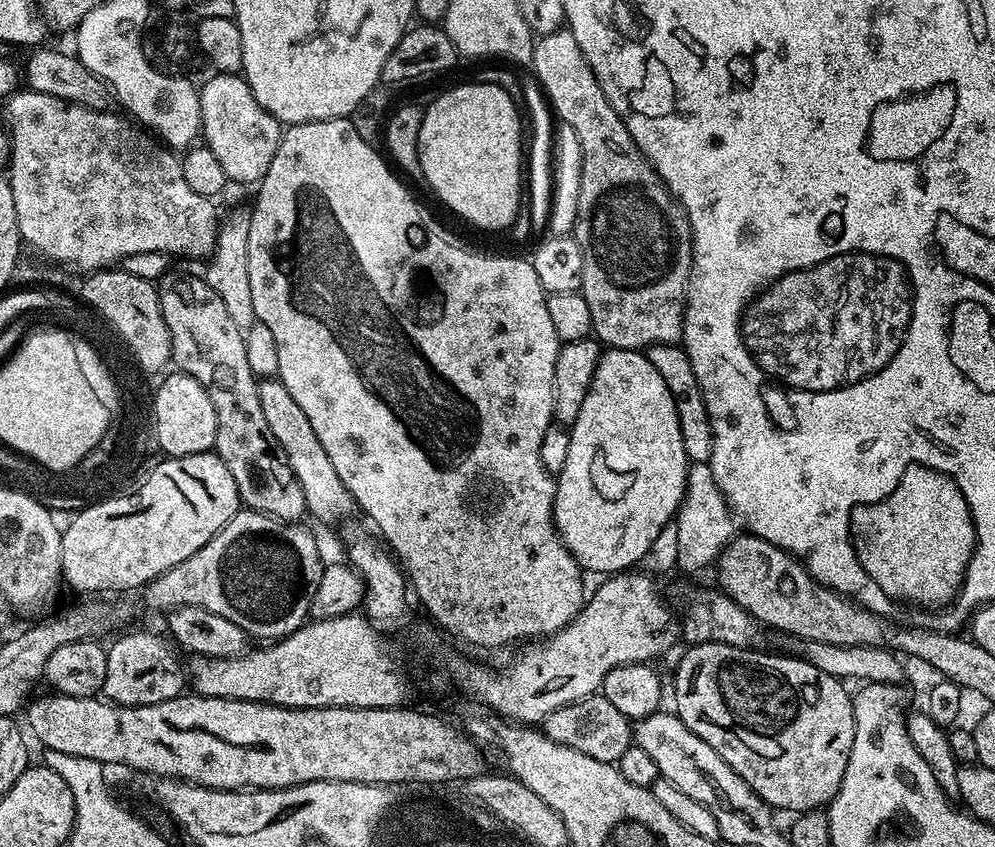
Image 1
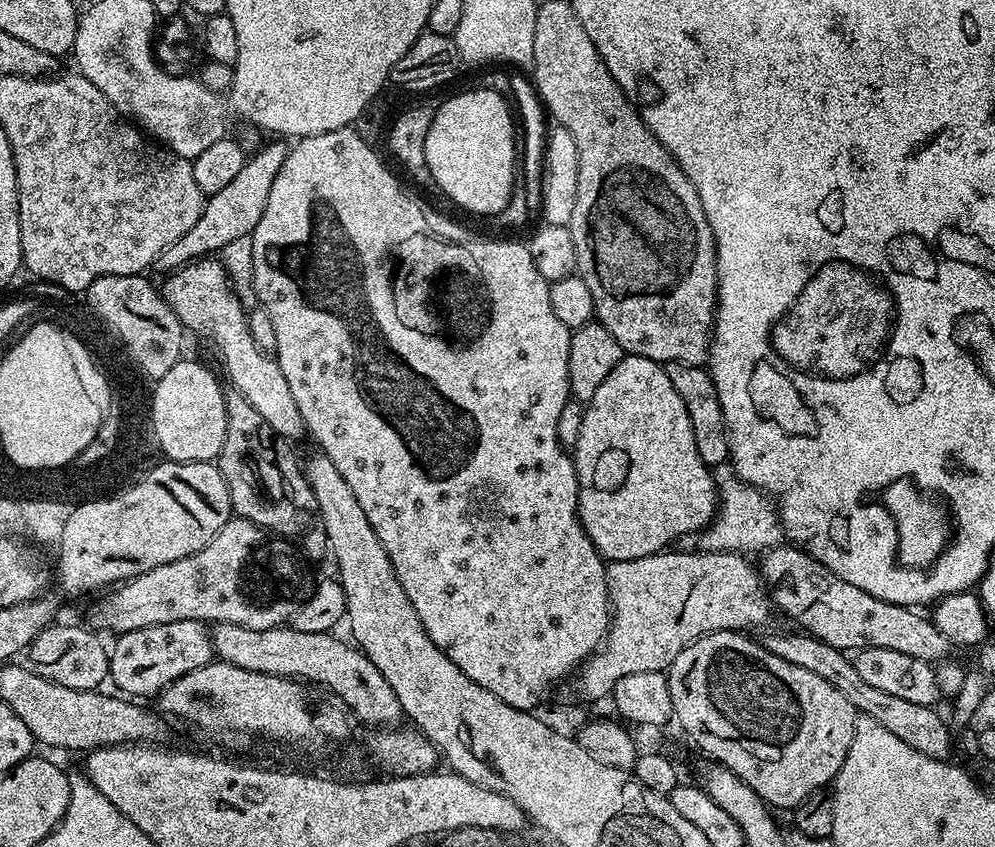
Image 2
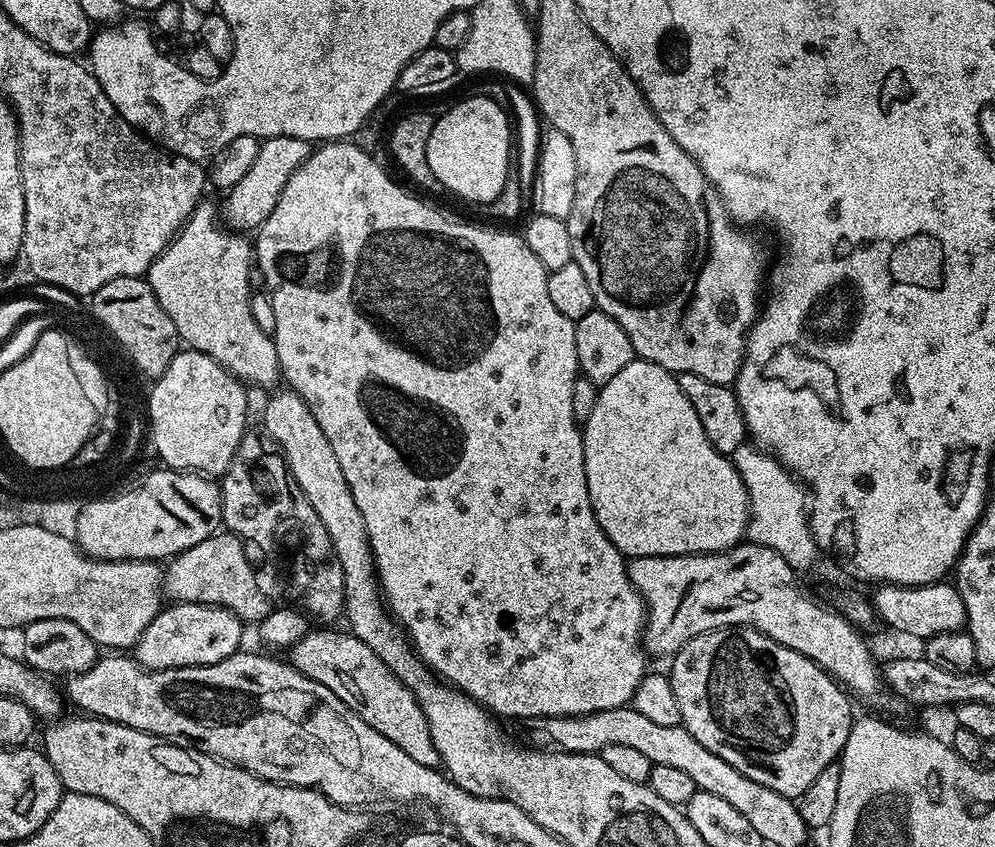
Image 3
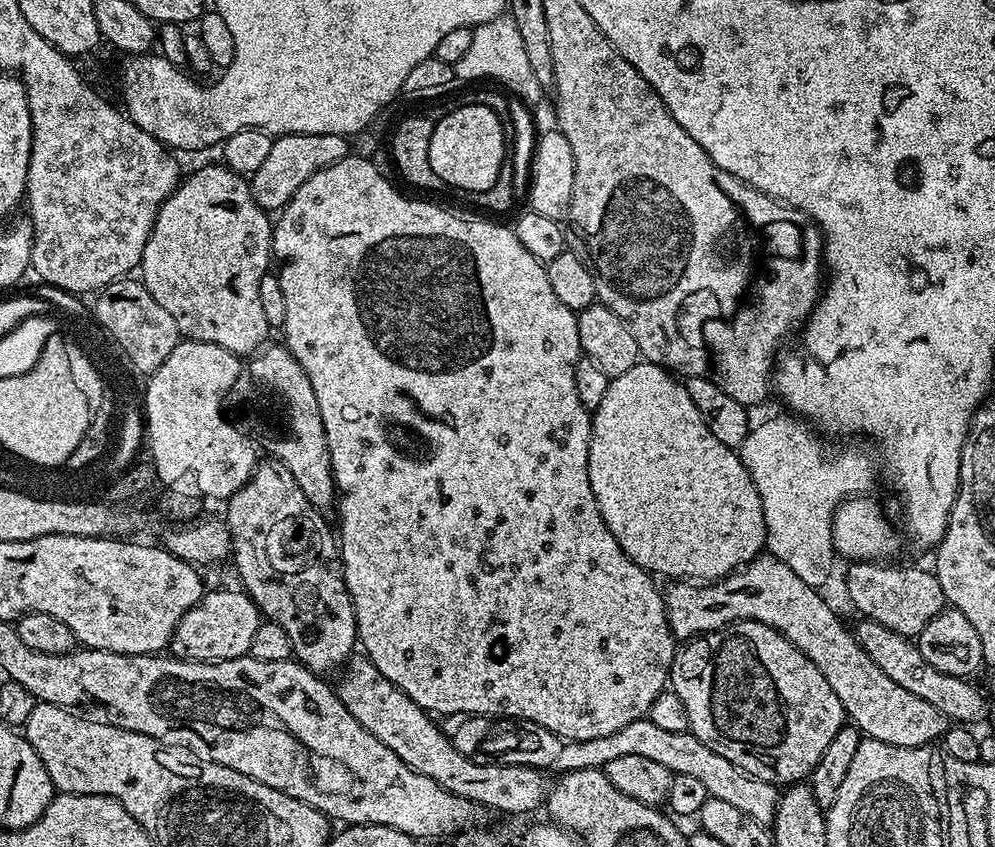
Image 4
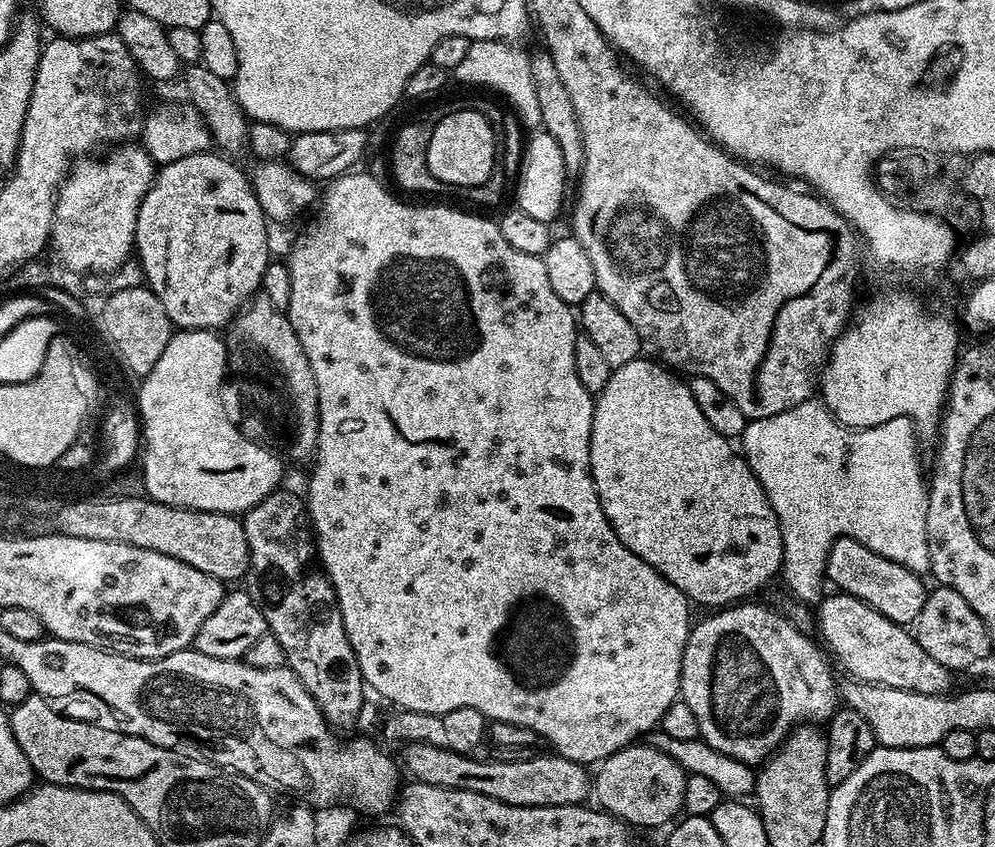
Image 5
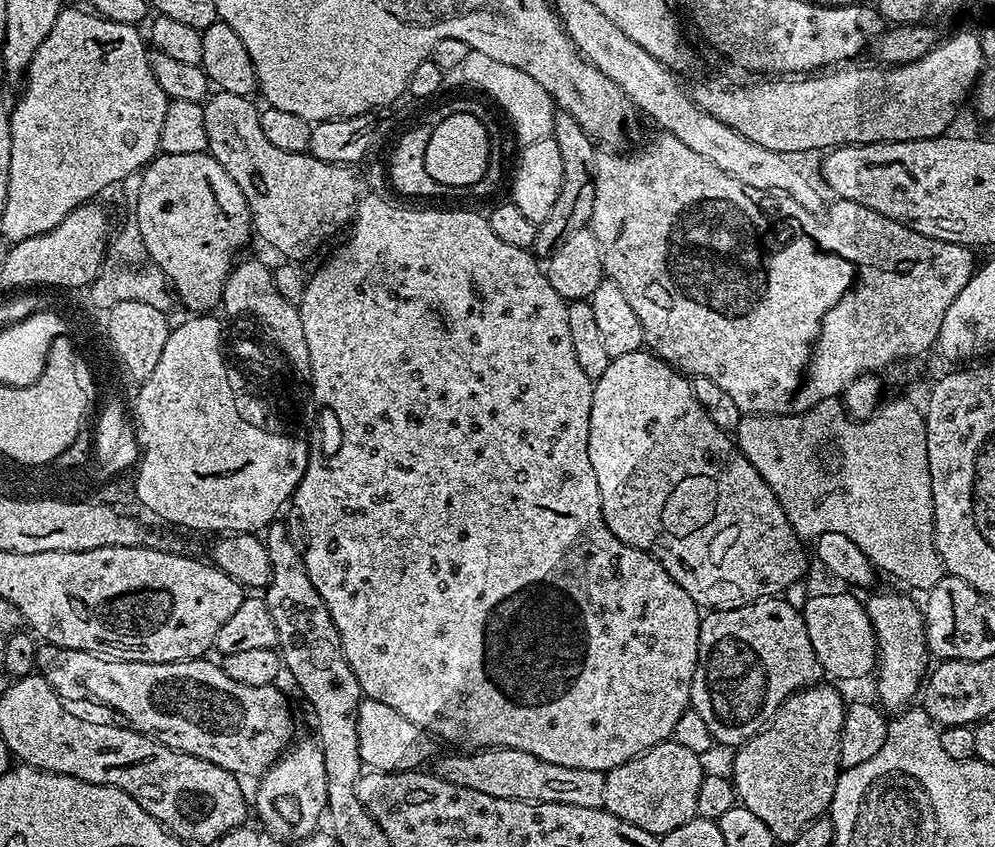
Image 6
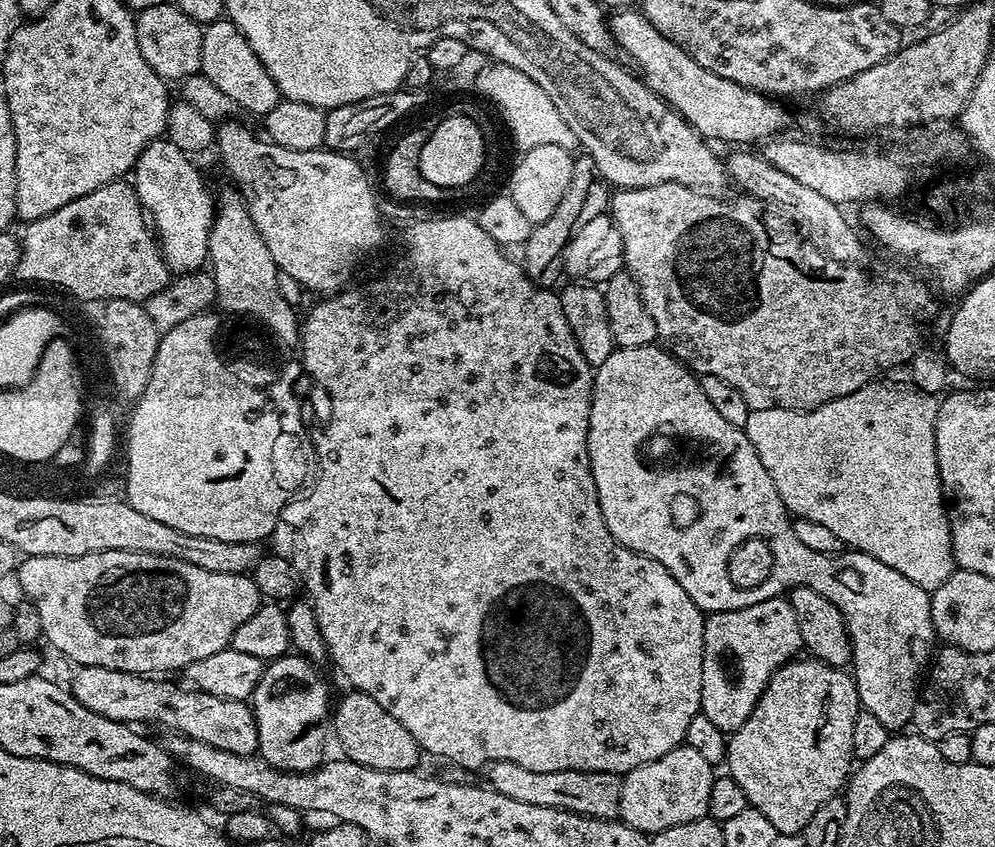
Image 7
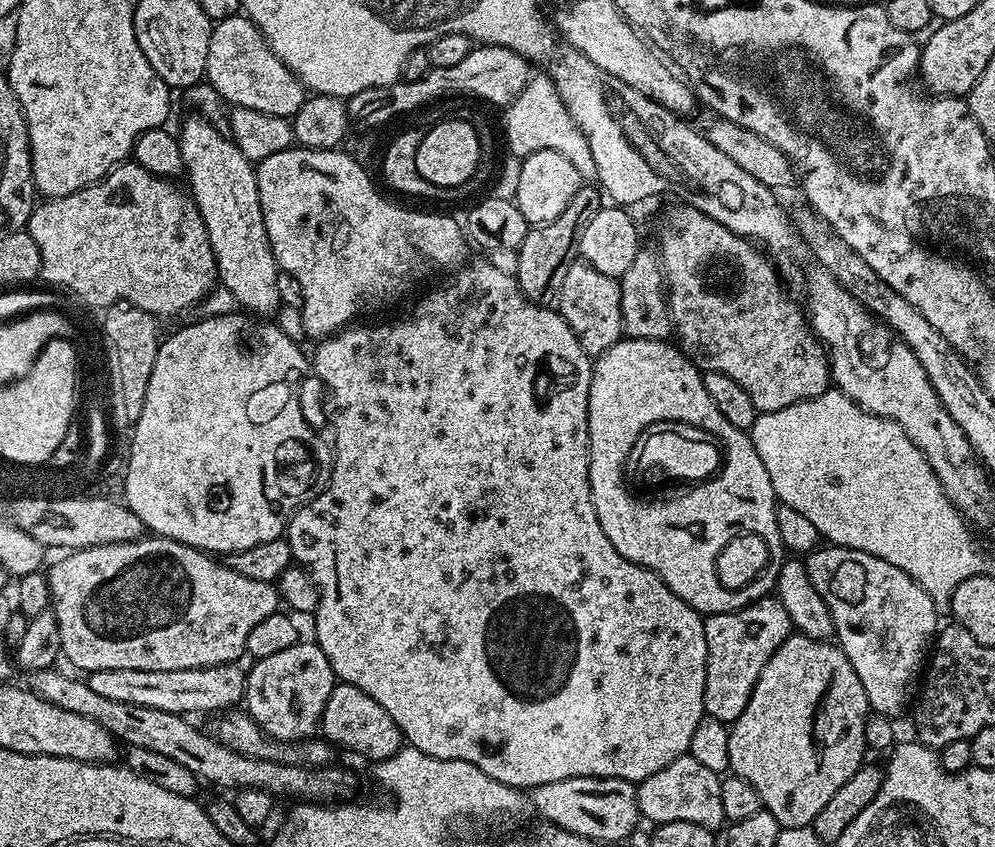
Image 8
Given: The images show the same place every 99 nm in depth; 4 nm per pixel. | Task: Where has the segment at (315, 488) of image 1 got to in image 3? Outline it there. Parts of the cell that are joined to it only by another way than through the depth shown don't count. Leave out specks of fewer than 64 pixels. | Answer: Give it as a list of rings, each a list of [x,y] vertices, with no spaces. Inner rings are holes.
[[[207,202],[197,204],[190,218],[176,233],[172,243],[152,263],[146,273],[147,282],[154,290],[162,310],[170,314],[170,322],[174,322],[176,333],[191,351],[214,358],[214,362],[218,362],[231,376],[245,385],[253,384],[256,388],[272,390],[282,380],[278,350],[275,339],[264,332],[262,326],[258,326],[258,322],[254,322],[254,314],[250,310],[250,302],[254,295],[252,276],[254,280],[253,241],[247,235],[222,226],[217,205],[215,208]]]

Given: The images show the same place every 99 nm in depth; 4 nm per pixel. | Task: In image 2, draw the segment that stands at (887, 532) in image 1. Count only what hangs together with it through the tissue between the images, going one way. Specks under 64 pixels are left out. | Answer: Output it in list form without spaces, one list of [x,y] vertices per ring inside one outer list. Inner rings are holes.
[[[892,476],[892,480],[884,480],[884,484],[876,484],[876,488],[864,488],[860,496],[856,496],[856,504],[860,508],[880,508],[888,520],[892,520],[892,536],[896,536],[896,544],[892,544],[892,564],[900,568],[900,572],[920,572],[920,576],[928,576],[928,572],[936,572],[936,564],[952,552],[952,544],[960,540],[960,520],[956,520],[956,508],[952,508],[952,500],[948,500],[948,492],[944,488],[928,488],[928,484],[920,484],[916,476]]]

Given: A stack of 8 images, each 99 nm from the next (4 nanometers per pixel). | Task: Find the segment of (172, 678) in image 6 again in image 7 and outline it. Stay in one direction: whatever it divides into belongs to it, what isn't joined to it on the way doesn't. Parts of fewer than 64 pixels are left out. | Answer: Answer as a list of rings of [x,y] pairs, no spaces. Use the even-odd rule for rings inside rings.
[[[102,666],[81,667],[80,672],[70,683],[70,691],[82,706],[94,710],[94,714],[102,714],[111,720],[119,720],[129,726],[144,726],[140,724],[161,724],[172,734],[189,736],[198,742],[206,742],[206,746],[218,746],[218,750],[228,750],[230,754],[253,755],[257,751],[256,718],[251,707],[245,701],[231,700],[215,696],[209,692],[201,692],[199,688],[185,686],[183,683],[171,684],[168,678],[153,678],[148,674],[110,670]]]

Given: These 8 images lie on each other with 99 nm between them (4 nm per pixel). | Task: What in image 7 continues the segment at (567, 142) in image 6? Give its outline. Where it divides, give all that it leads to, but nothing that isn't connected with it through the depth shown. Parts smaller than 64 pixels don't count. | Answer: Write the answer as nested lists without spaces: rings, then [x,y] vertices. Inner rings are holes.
[[[580,154],[573,159],[570,170],[570,183],[566,185],[566,194],[562,194],[562,202],[558,202],[554,214],[546,218],[546,222],[534,224],[530,238],[522,246],[524,260],[522,267],[528,273],[531,280],[539,281],[540,276],[544,276],[552,268],[552,263],[559,261],[564,254],[564,248],[568,244],[569,238],[577,228],[586,226],[586,222],[591,222],[593,218],[605,215],[610,208],[610,185],[604,179],[604,175],[598,170],[594,158],[587,154]]]

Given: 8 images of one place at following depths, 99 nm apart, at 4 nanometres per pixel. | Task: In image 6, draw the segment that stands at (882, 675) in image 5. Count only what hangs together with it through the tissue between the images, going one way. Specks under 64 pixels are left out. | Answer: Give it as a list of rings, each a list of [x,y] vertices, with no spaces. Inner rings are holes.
[[[820,592],[802,604],[802,615],[806,622],[806,634],[810,634],[810,646],[814,646],[814,654],[820,663],[821,673],[825,677],[836,680],[860,680],[863,676],[871,677],[878,665],[876,648],[876,632],[868,617],[868,609],[852,596],[844,592]]]

